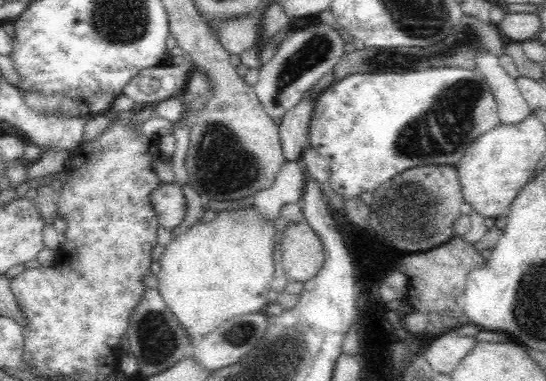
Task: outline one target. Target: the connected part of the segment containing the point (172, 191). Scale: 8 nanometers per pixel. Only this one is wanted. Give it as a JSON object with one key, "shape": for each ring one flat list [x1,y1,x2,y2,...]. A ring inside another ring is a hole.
{"shape":[[161,182,159,188,155,188,149,194,149,201,153,205,158,223,169,231,172,231,175,226,179,226,187,214,185,195,175,182]]}

